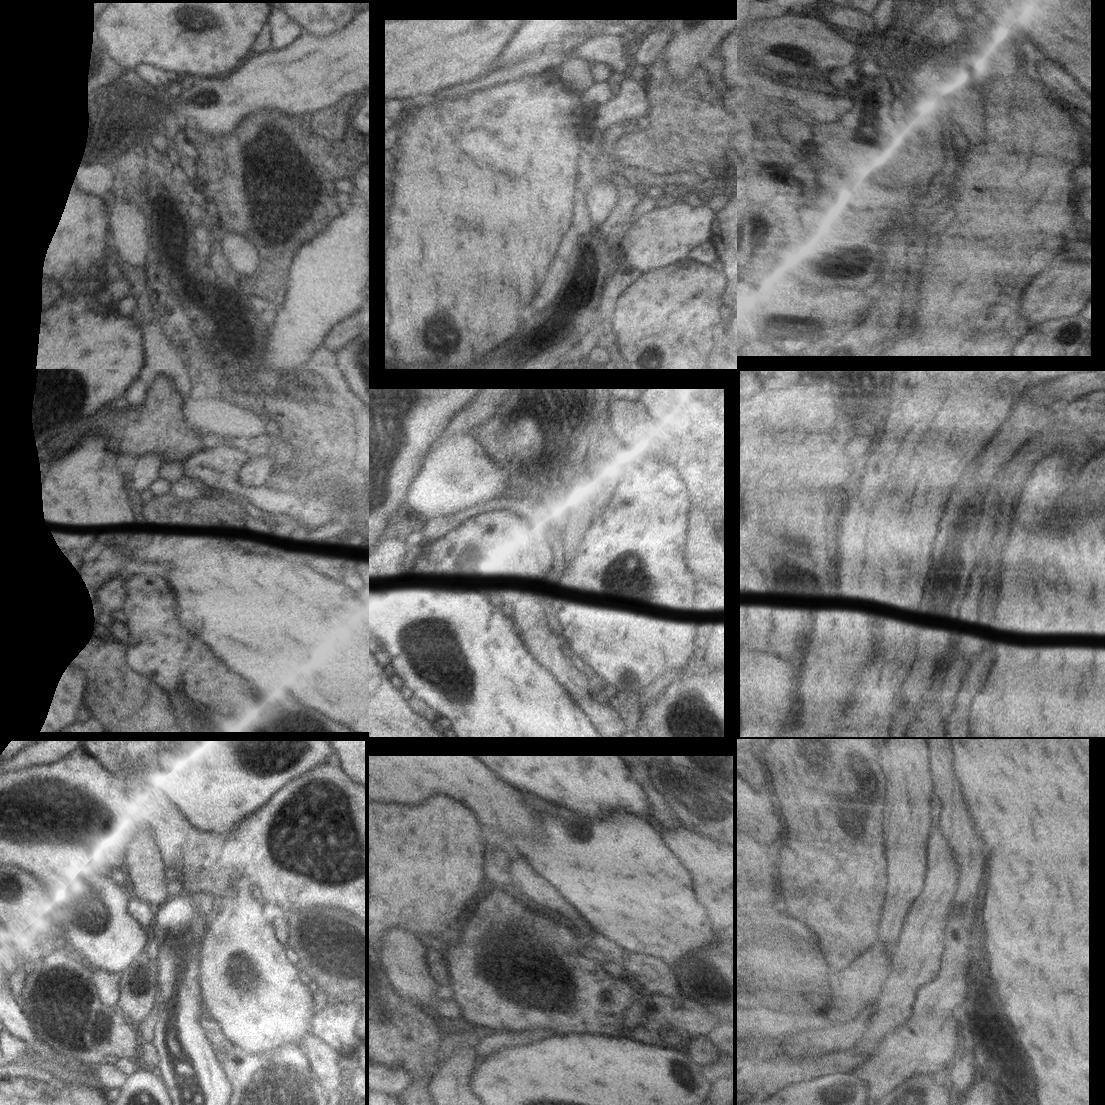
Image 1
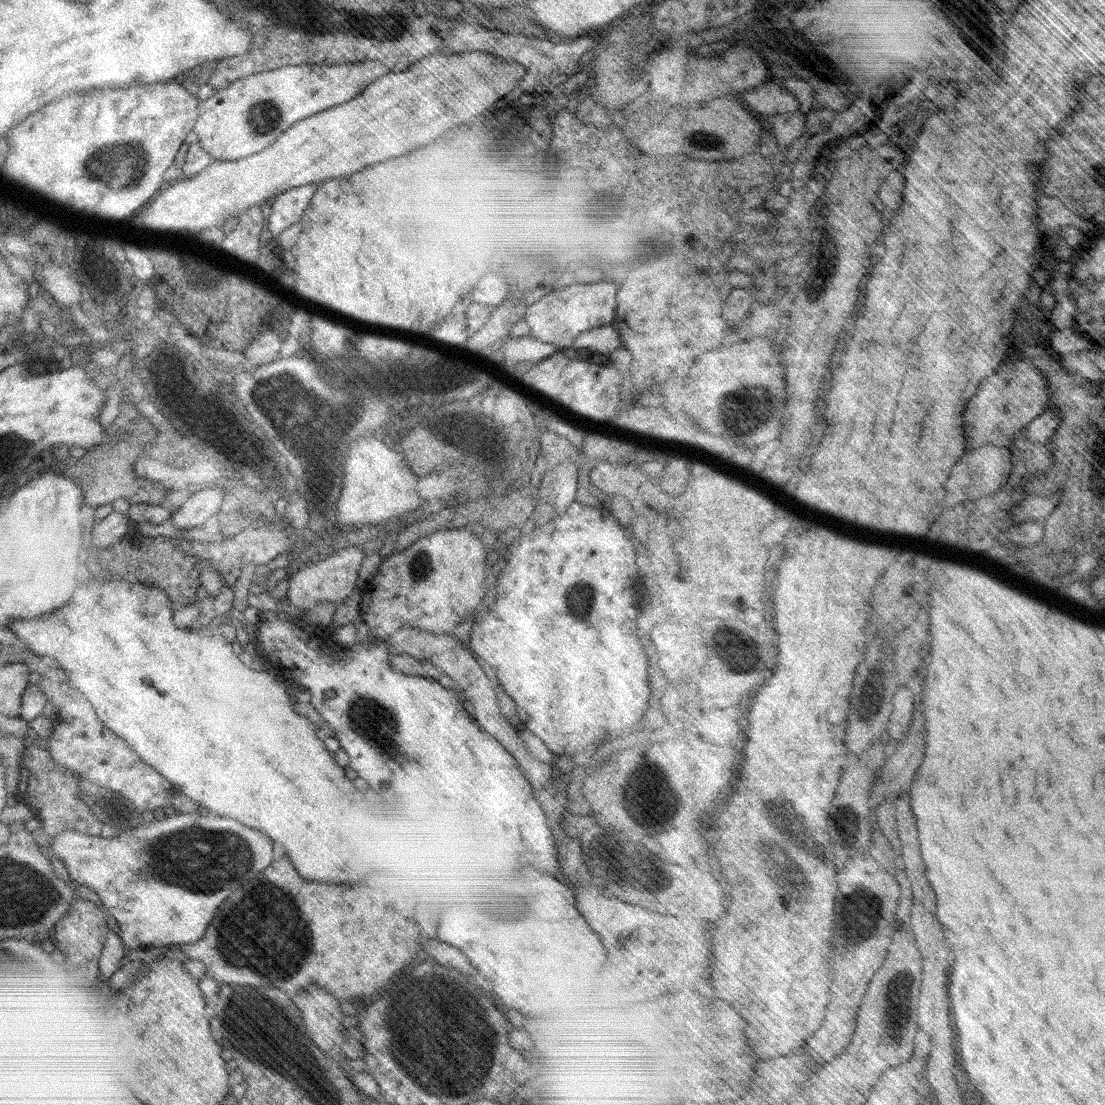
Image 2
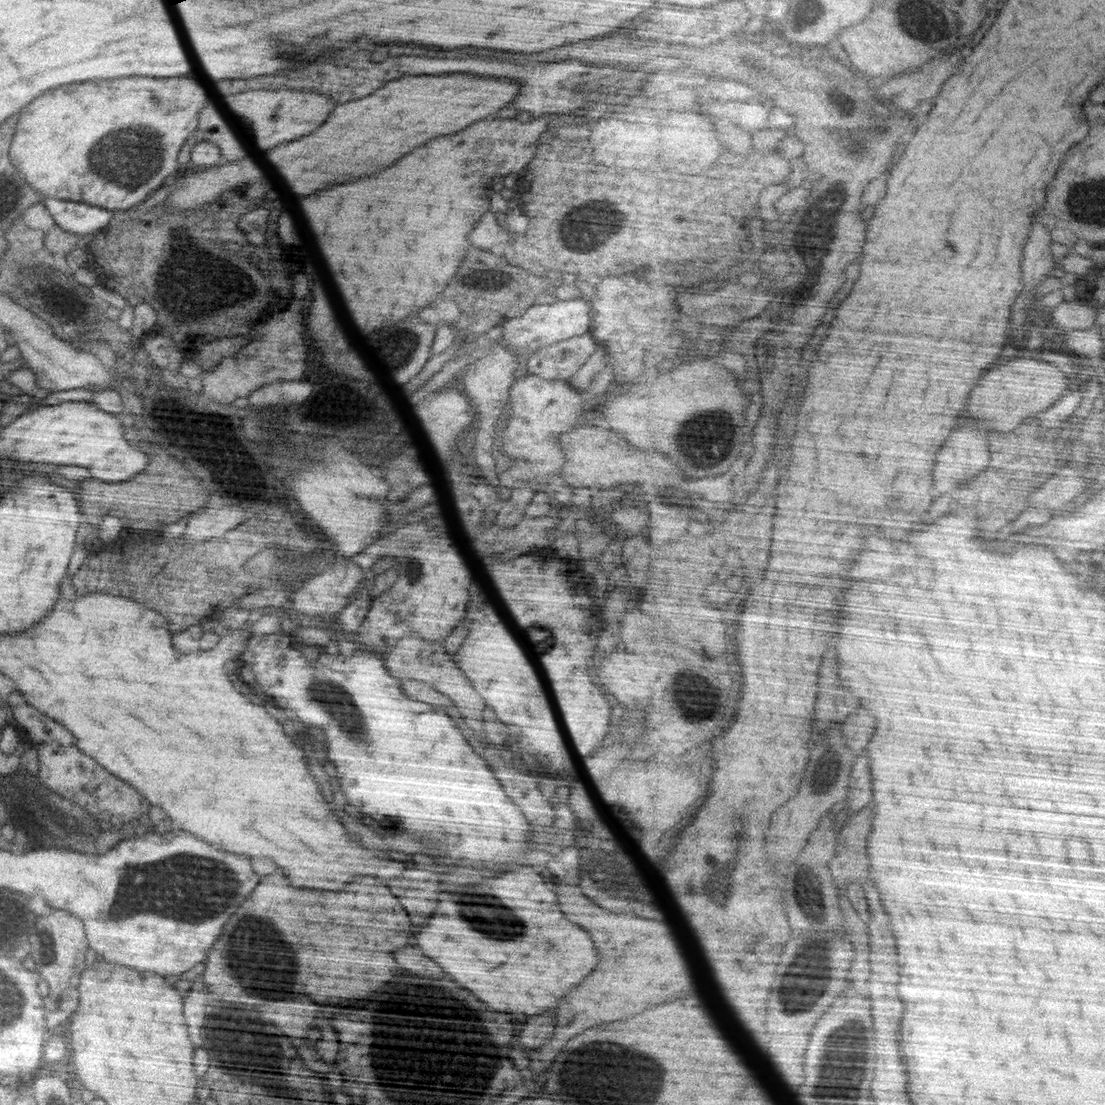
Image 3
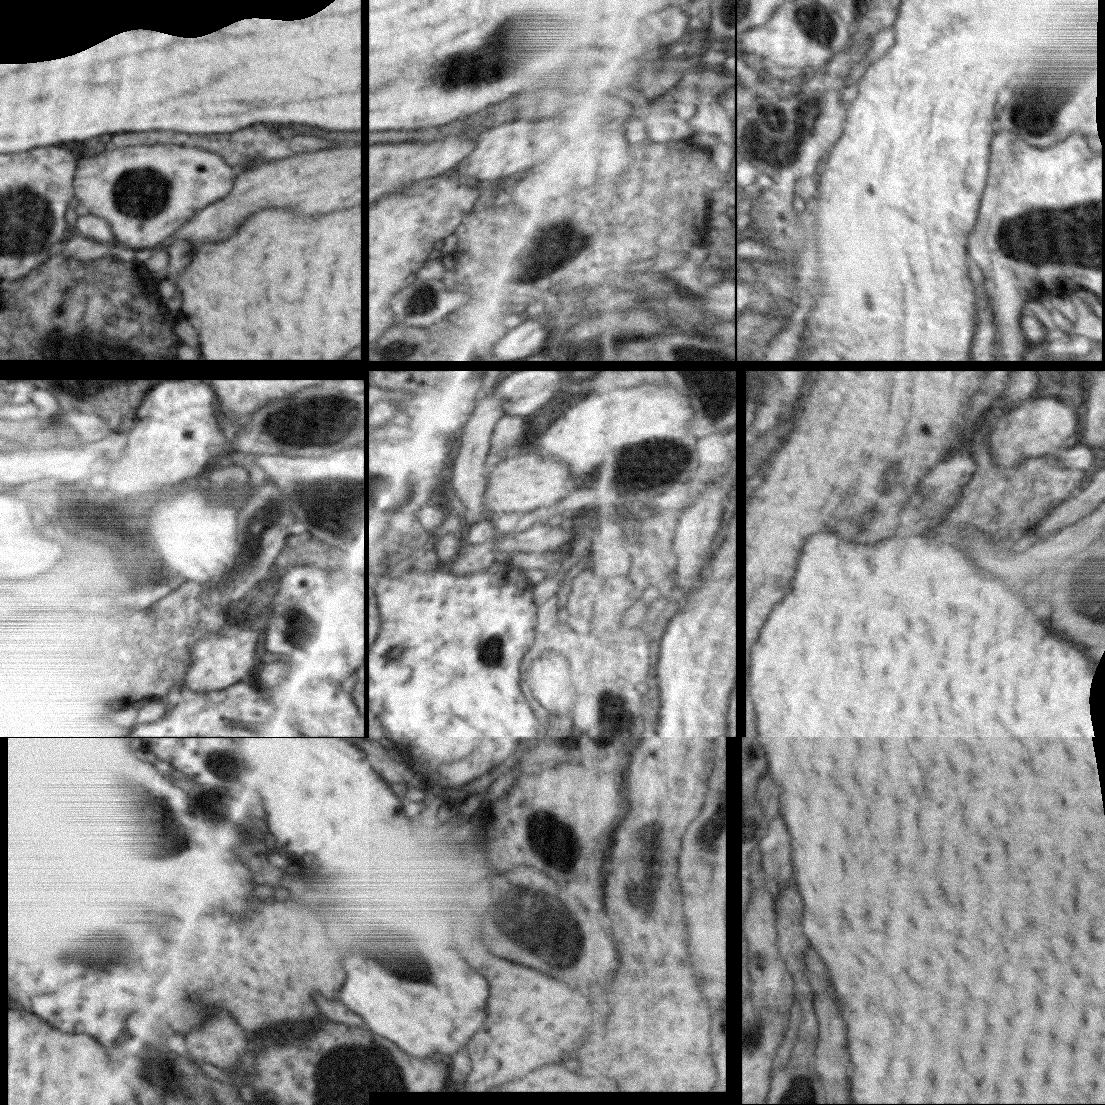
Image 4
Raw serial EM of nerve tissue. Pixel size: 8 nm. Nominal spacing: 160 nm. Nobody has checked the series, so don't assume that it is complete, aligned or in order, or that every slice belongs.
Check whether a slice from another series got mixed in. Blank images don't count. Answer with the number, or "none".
none

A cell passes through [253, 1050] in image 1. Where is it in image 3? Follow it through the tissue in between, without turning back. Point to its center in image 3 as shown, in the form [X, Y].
[129, 1043]

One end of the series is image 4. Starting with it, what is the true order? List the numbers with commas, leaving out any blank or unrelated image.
4, 3, 2, 1

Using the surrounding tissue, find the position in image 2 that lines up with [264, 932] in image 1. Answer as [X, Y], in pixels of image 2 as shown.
[202, 1025]

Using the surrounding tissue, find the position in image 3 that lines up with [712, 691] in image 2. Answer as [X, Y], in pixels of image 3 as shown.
[682, 735]

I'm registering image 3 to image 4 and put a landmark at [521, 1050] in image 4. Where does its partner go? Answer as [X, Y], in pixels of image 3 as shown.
[613, 989]

